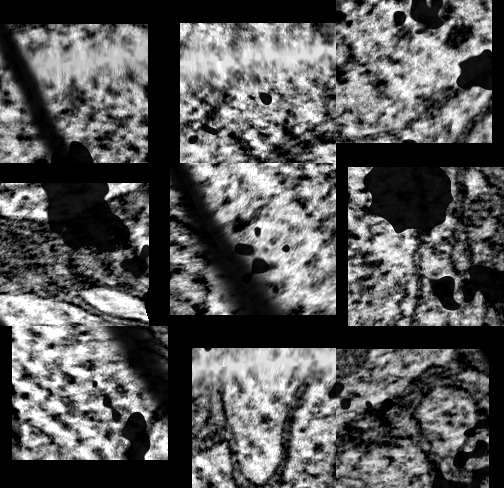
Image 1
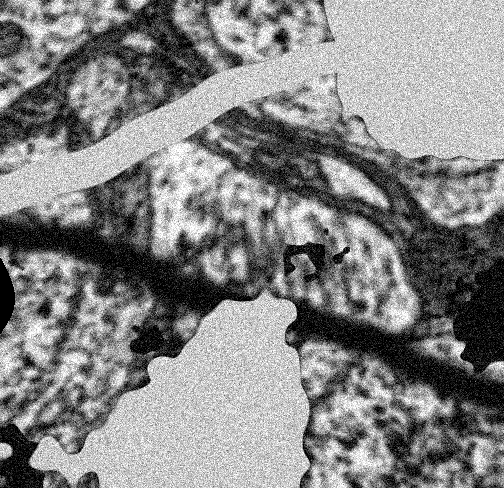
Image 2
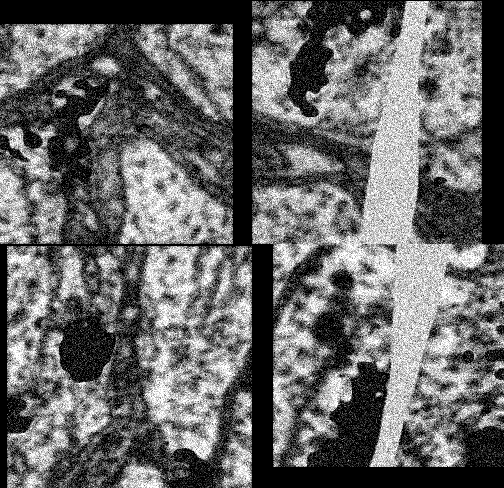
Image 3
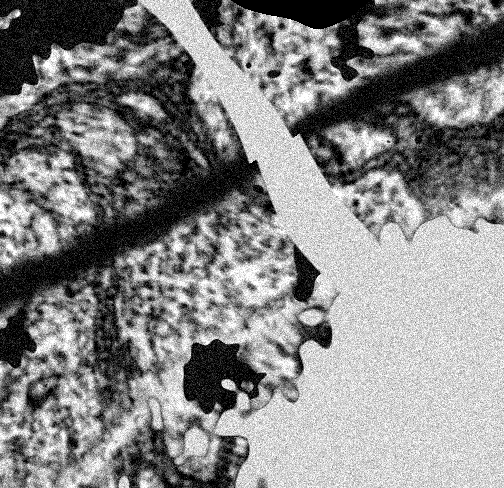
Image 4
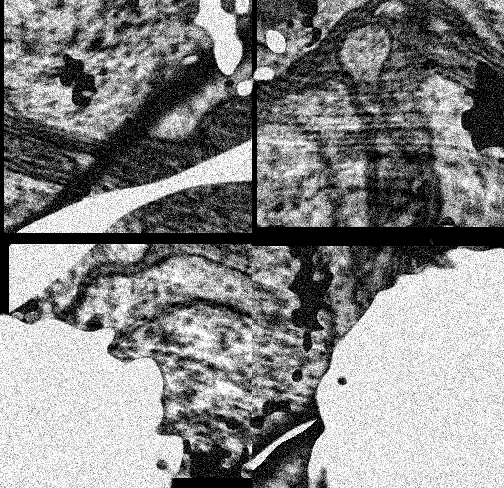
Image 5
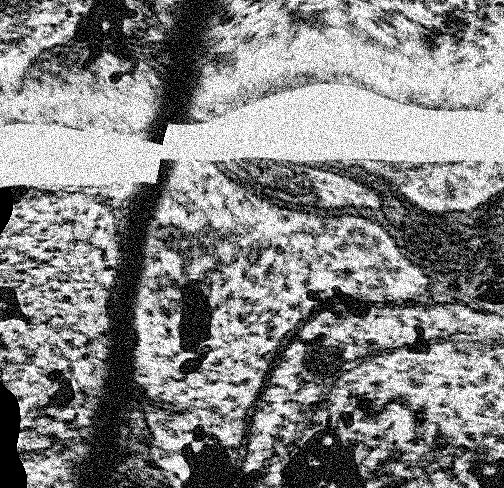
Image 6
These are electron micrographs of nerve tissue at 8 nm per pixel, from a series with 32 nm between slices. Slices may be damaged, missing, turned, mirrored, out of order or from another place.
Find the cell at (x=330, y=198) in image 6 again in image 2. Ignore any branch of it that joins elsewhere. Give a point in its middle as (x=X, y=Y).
(x=341, y=178)

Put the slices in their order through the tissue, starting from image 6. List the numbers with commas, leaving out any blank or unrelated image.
6, 2, 4, 3, 5, 1

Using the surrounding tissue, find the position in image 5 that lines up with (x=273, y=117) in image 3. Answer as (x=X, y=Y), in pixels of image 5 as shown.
(x=64, y=129)

